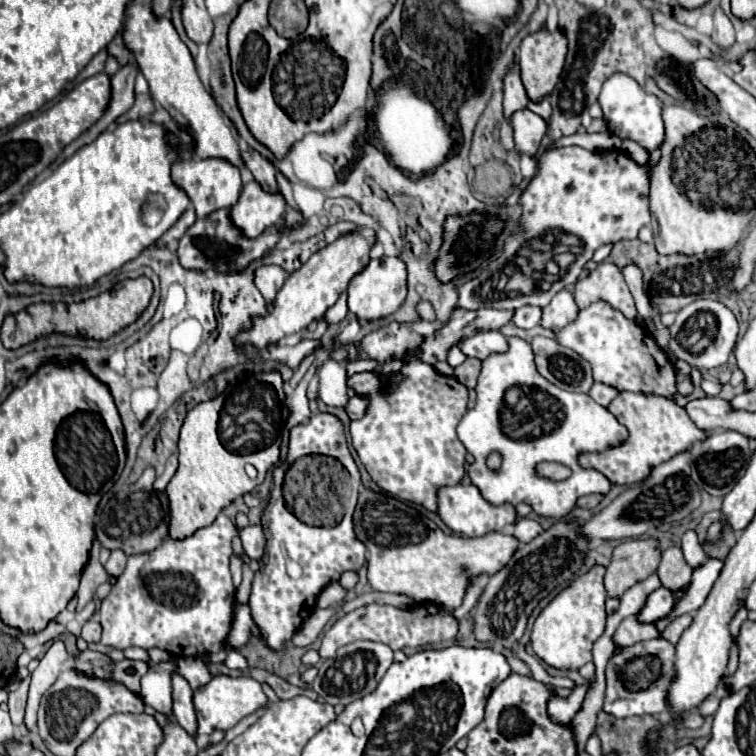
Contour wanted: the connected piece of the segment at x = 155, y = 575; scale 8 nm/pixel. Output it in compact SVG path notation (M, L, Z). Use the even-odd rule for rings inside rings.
M219 513L217 519L183 541L165 539L161 547L131 555L123 575L115 581L99 609L103 625L101 645L127 649L165 649L175 657L205 657L225 647L233 621L235 587L229 571L235 523Z

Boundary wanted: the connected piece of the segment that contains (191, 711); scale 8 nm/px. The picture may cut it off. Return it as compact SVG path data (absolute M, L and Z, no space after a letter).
M179 673L173 675L173 715L189 735L197 737L197 713L193 707L193 689L189 681Z

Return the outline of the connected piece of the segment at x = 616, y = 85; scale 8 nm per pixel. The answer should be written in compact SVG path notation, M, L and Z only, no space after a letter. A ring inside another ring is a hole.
M611 75L599 95L599 103L603 109L603 117L607 121L607 127L611 133L615 133L619 139L631 139L637 141L647 151L655 149L665 139L665 125L663 125L663 103L657 95L651 95L643 91L643 87L629 75Z

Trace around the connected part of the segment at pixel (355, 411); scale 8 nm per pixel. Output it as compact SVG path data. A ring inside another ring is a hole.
M353 395L345 409L351 419L361 419L361 415L365 415L365 399L361 399L361 395Z

